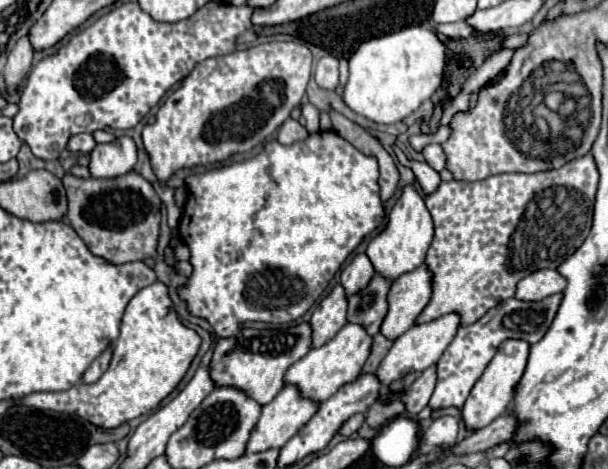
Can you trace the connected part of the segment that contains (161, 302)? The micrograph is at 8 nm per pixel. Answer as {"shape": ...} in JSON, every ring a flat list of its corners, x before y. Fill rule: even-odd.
{"shape":[[162,282,142,288,126,306,120,336,114,342,110,368,94,384,78,382,64,392,36,392,20,400,20,404,38,410,74,414,100,428,118,428,120,424,154,410,184,378,196,352,200,336,186,328,168,298,168,288]]}

